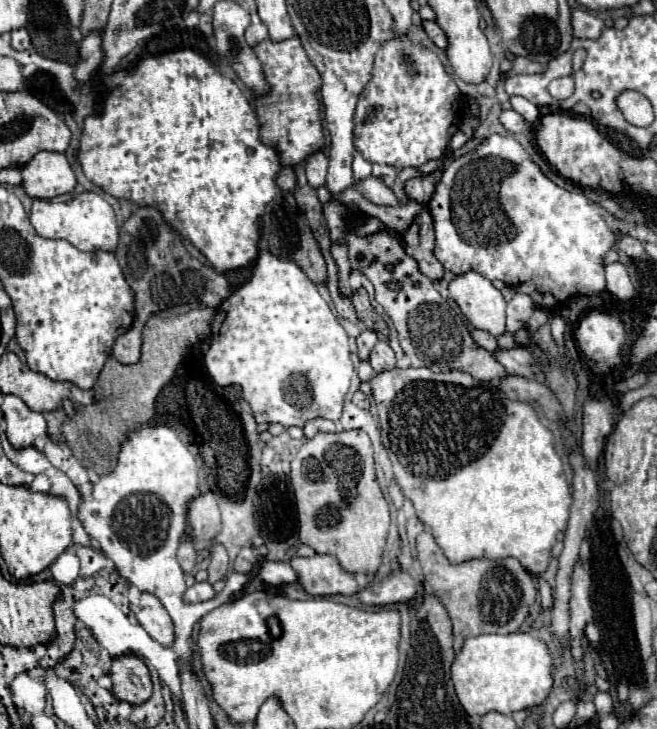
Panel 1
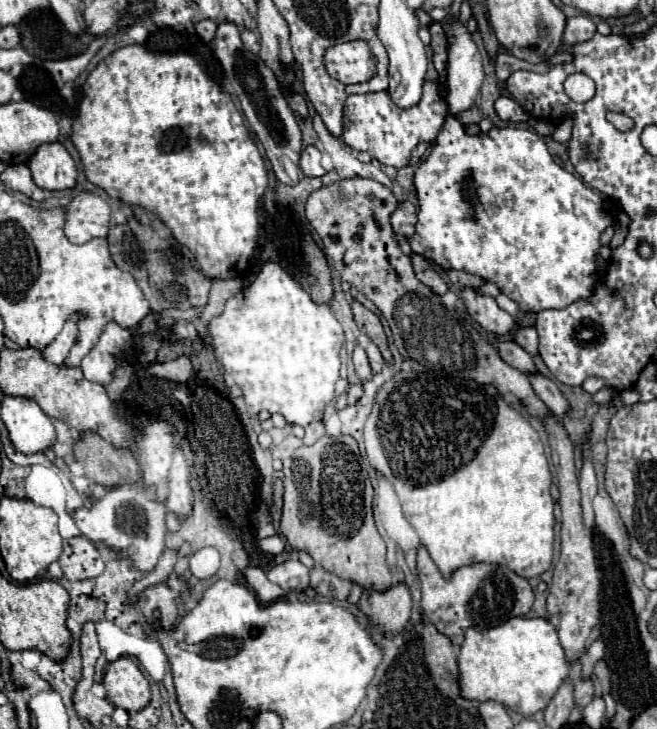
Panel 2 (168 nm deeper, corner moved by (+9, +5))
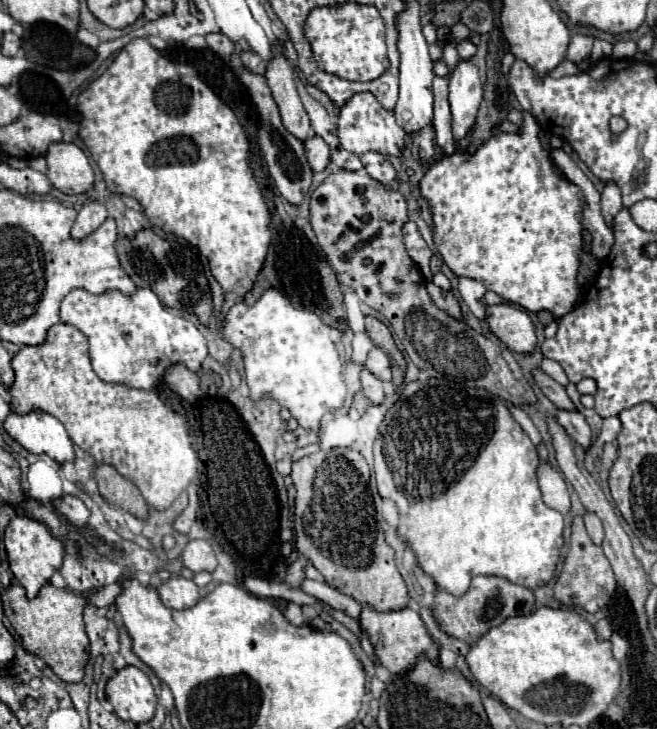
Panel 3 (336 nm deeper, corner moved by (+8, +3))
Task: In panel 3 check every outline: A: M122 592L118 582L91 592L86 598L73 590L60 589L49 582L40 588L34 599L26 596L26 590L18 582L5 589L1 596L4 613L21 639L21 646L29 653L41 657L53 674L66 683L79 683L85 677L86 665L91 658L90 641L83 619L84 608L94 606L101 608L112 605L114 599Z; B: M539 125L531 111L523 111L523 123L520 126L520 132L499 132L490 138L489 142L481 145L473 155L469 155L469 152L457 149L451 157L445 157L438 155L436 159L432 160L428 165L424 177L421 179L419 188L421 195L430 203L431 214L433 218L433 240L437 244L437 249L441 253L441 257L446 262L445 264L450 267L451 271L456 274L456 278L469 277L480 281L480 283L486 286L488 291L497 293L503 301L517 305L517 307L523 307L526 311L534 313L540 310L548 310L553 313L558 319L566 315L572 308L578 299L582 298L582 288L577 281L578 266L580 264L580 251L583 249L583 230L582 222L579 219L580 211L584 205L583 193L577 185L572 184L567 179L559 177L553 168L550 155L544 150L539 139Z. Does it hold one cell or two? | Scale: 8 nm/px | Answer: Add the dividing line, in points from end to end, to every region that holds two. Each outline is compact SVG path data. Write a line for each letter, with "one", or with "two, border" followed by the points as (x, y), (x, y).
A: one
B: one

